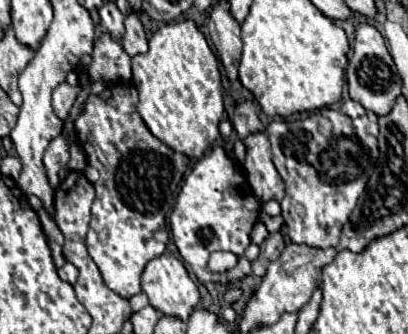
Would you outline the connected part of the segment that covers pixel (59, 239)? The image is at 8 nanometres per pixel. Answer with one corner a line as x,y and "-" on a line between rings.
45,208
39,210
37,214
39,214
39,220
41,220
41,224
43,224
43,230
45,230
47,238
49,238
49,246
51,246
51,250
53,250
55,264
57,264
57,266
63,266
63,264
65,264
65,258
63,258
63,254
61,254
61,246
63,246
63,234
61,234
61,230
59,230
59,226
55,224
53,216
51,216

